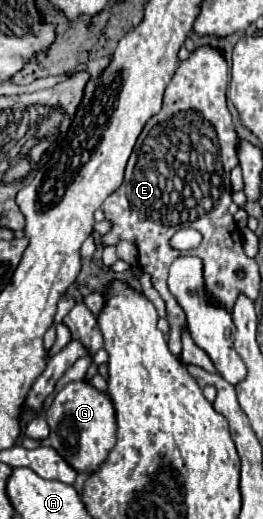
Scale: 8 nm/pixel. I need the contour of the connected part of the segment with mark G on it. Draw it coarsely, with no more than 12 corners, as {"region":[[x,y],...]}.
{"region":[[68,383],[46,411],[54,447],[94,473],[116,441],[110,395]]}

